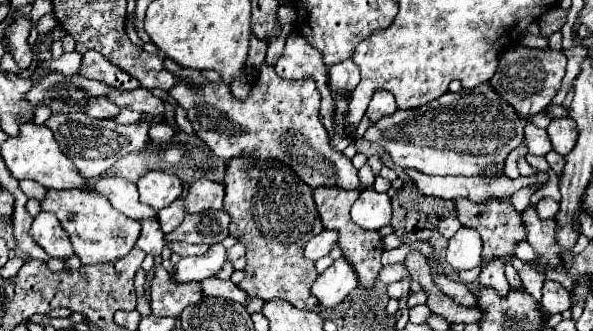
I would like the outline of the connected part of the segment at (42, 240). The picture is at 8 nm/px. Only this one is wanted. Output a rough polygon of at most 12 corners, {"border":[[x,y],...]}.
{"border":[[39,212],[31,236],[51,258],[69,260],[73,246],[53,214]]}

